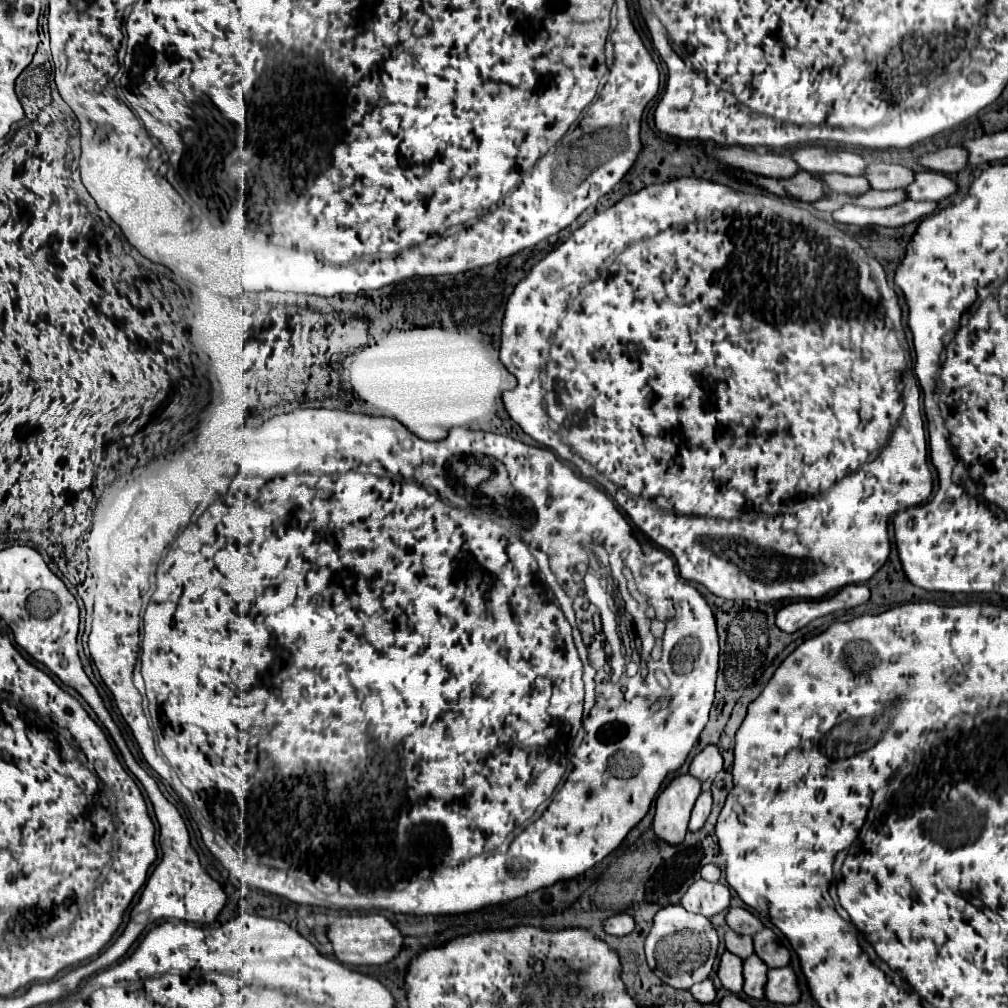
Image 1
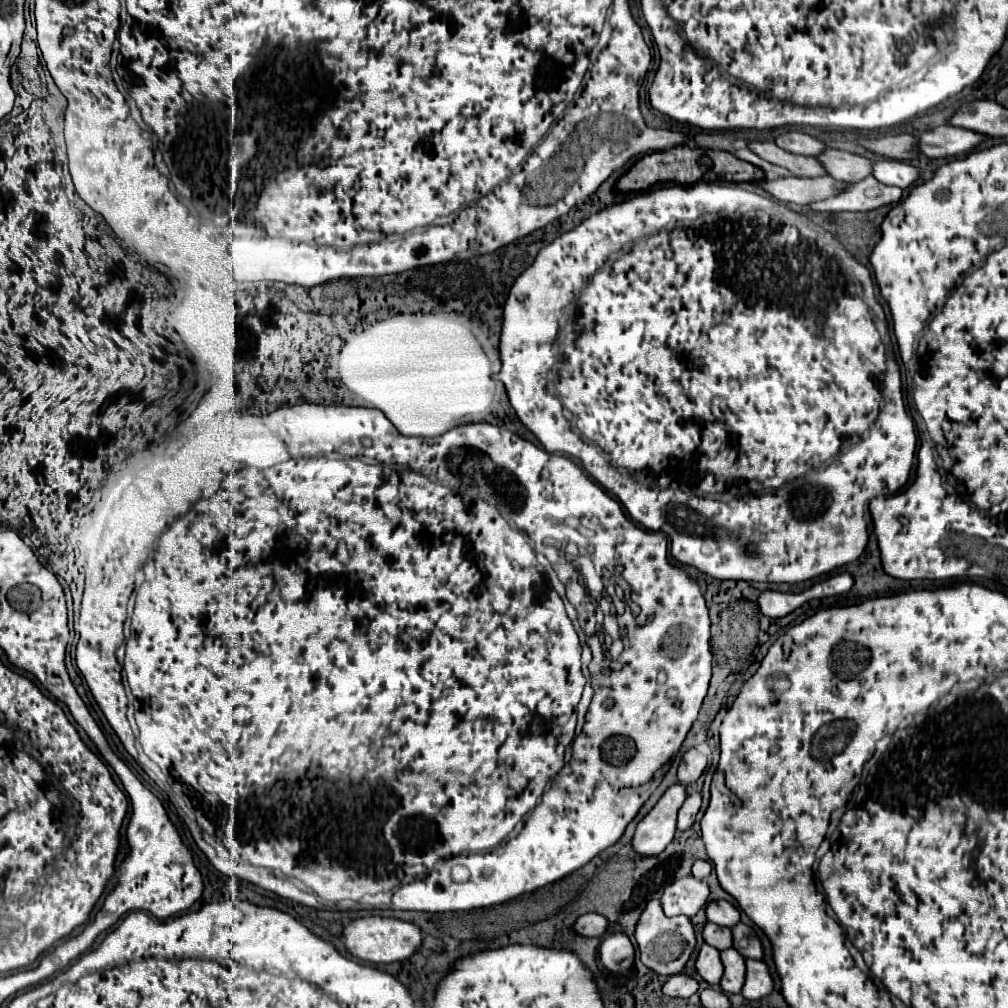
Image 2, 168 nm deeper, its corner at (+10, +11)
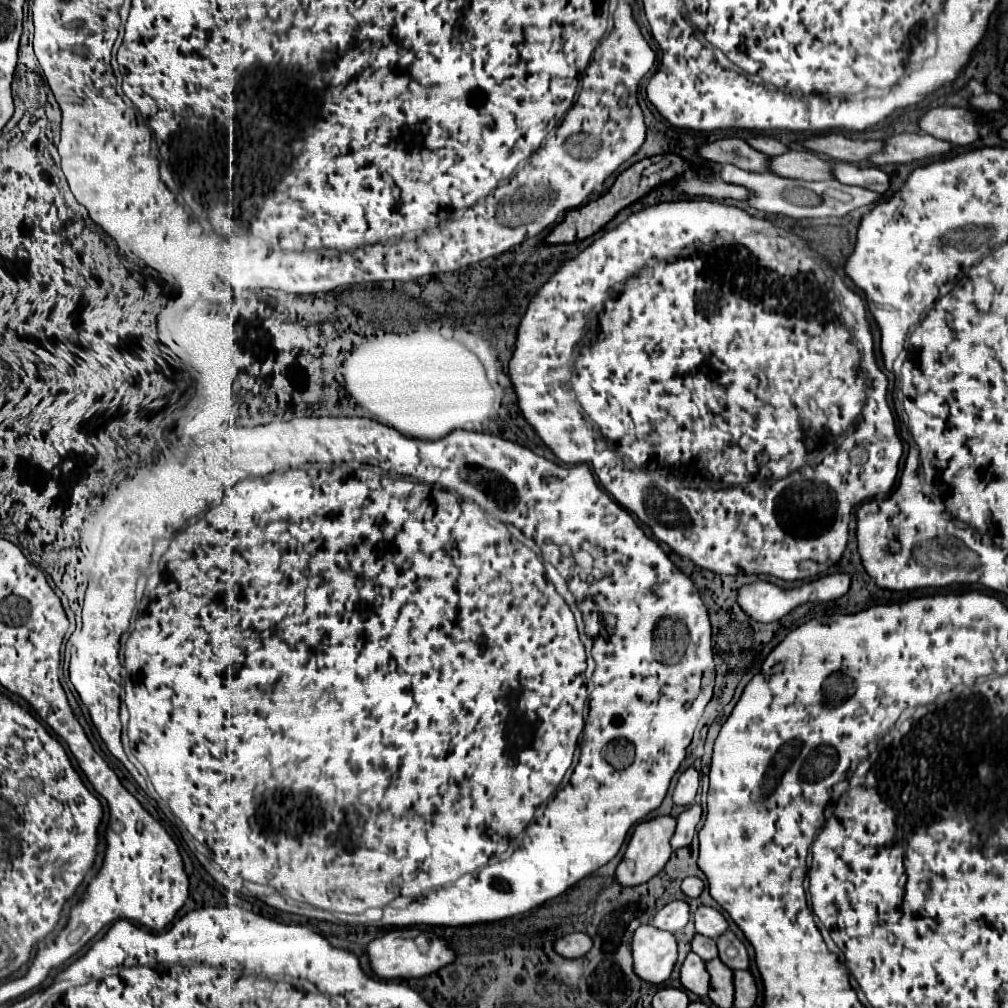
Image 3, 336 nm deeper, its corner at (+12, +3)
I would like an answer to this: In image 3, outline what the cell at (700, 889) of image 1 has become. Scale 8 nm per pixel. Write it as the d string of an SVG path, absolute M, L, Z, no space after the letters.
M672 901L656 913L652 923L656 925L656 929L676 933L678 929L682 929L688 923L688 917L690 917L688 905L684 901Z

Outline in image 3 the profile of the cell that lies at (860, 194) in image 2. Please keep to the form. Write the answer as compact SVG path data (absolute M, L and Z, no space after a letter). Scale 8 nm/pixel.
M724 165L722 167L722 179L726 183L742 185L750 191L746 203L752 209L764 211L764 213L784 213L794 219L804 219L804 217L842 217L862 205L874 203L880 195L862 187L850 187L842 185L834 179L830 181L800 181L800 179L784 179L776 177L772 173L750 173L744 169L738 169L734 165Z

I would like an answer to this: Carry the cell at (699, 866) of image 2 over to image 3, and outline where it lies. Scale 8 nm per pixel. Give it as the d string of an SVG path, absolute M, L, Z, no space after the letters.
M686 877L686 879L682 881L682 893L684 893L686 897L696 899L696 897L700 897L702 889L704 889L704 883L702 883L698 877Z

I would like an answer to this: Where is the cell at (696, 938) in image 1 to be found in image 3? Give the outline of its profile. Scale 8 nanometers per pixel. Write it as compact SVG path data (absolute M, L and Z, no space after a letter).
M640 925L632 941L634 973L652 985L662 985L676 963L678 949L674 933L660 931L654 925Z

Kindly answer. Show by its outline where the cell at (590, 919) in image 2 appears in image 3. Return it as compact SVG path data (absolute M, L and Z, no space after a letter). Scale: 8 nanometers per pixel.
M570 933L570 935L556 939L554 943L554 951L566 959L578 959L586 955L590 947L592 947L592 939L586 933Z

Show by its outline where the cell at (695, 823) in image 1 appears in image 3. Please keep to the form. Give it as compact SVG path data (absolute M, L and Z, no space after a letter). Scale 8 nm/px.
M692 805L688 809L684 809L678 819L676 819L676 831L674 831L674 837L670 841L672 849L680 849L680 847L686 847L692 843L694 839L694 833L696 833L696 825L700 821L700 815L702 815L702 809L698 805Z

